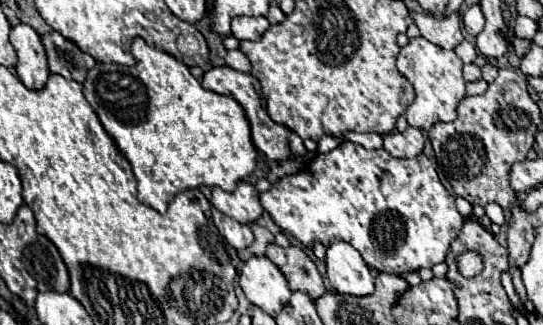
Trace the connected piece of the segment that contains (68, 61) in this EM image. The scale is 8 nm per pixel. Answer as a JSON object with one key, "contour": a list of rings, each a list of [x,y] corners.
{"contour":[[[52,31],[42,37],[42,43],[48,53],[48,65],[52,73],[58,73],[62,77],[72,77],[74,81],[82,83],[86,79],[86,73],[96,65],[96,61],[88,55],[84,55],[72,41],[60,37],[60,33]]]}

